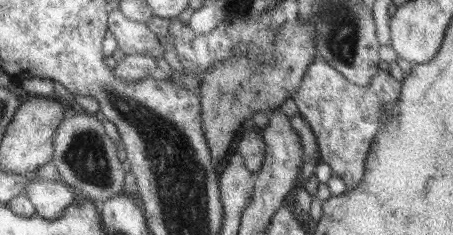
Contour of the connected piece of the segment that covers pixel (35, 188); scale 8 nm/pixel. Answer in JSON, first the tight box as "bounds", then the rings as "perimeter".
{"bounds":[24,178,76,219],"perimeter":[[[33,178],[26,183],[24,194],[35,206],[36,215],[43,219],[63,217],[66,207],[72,204],[76,192],[65,182]]]}

